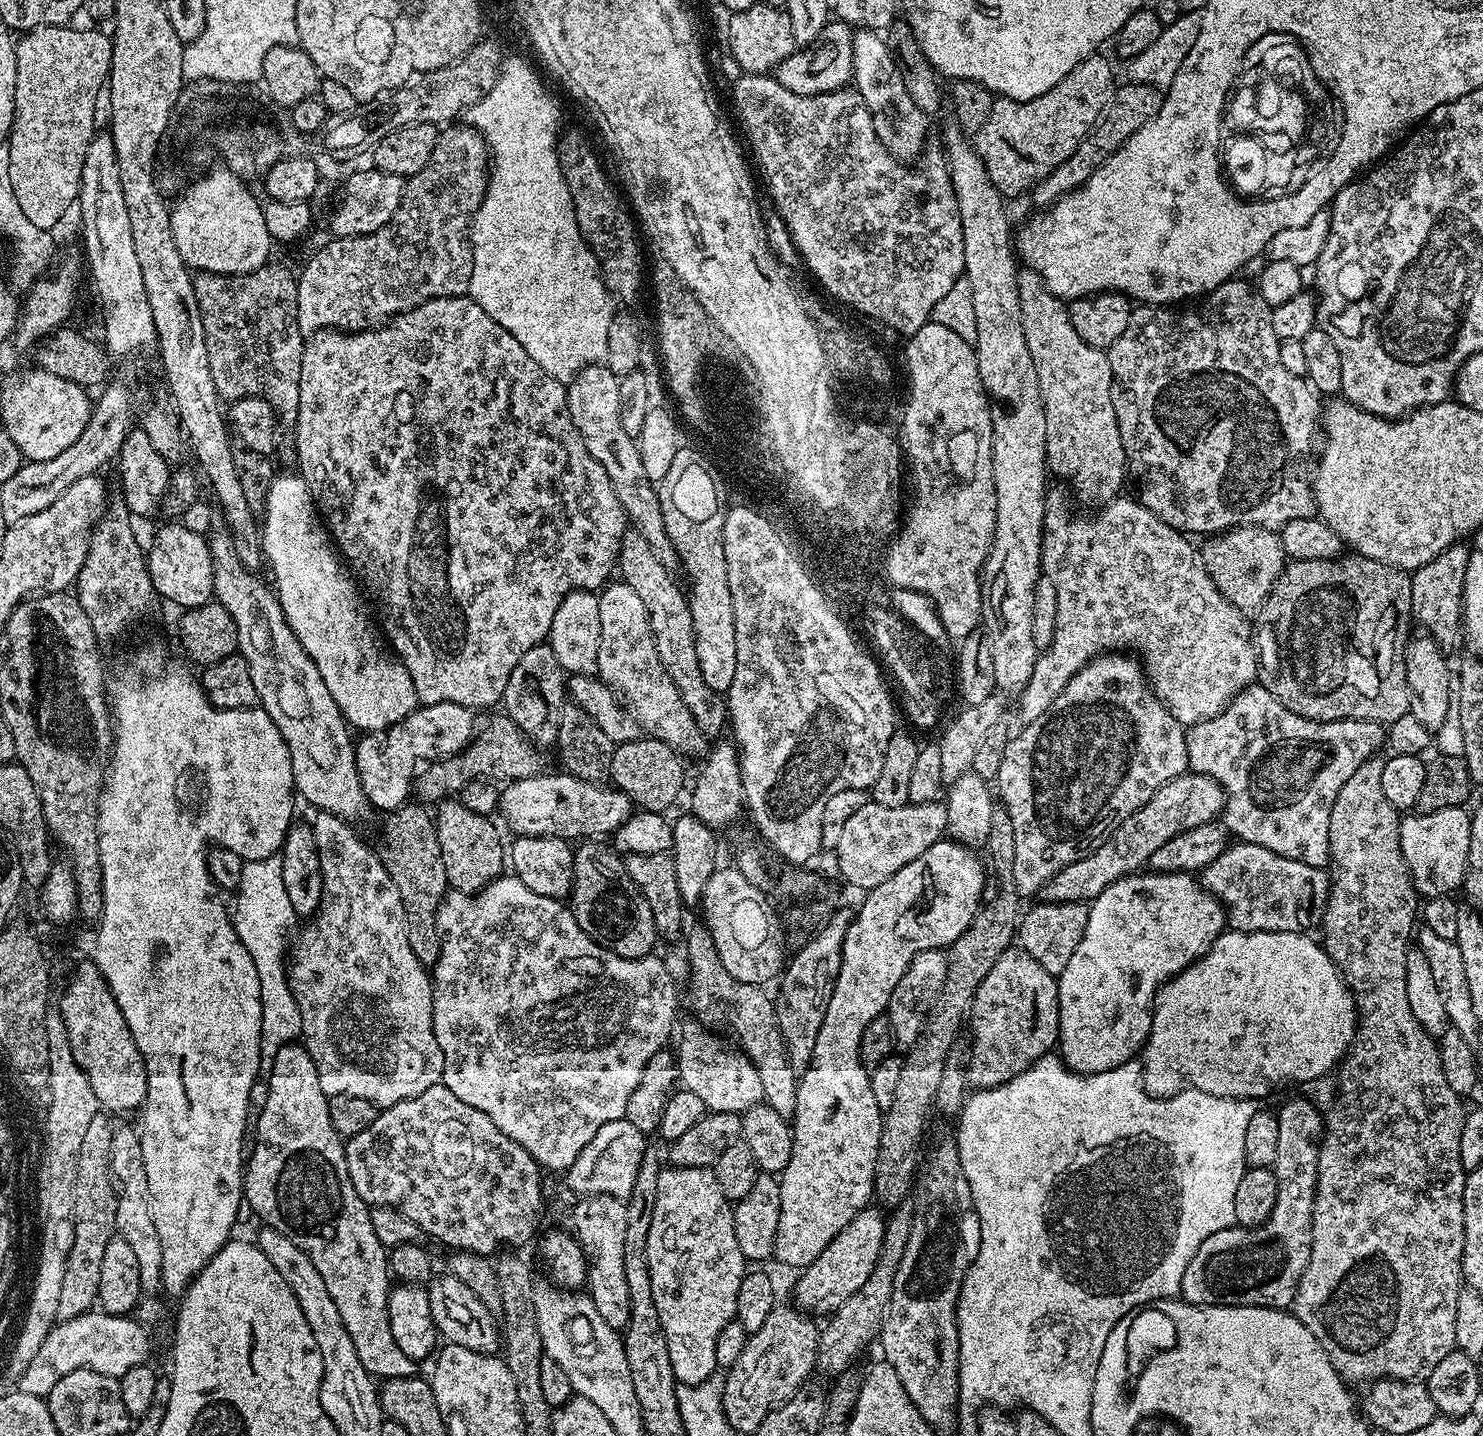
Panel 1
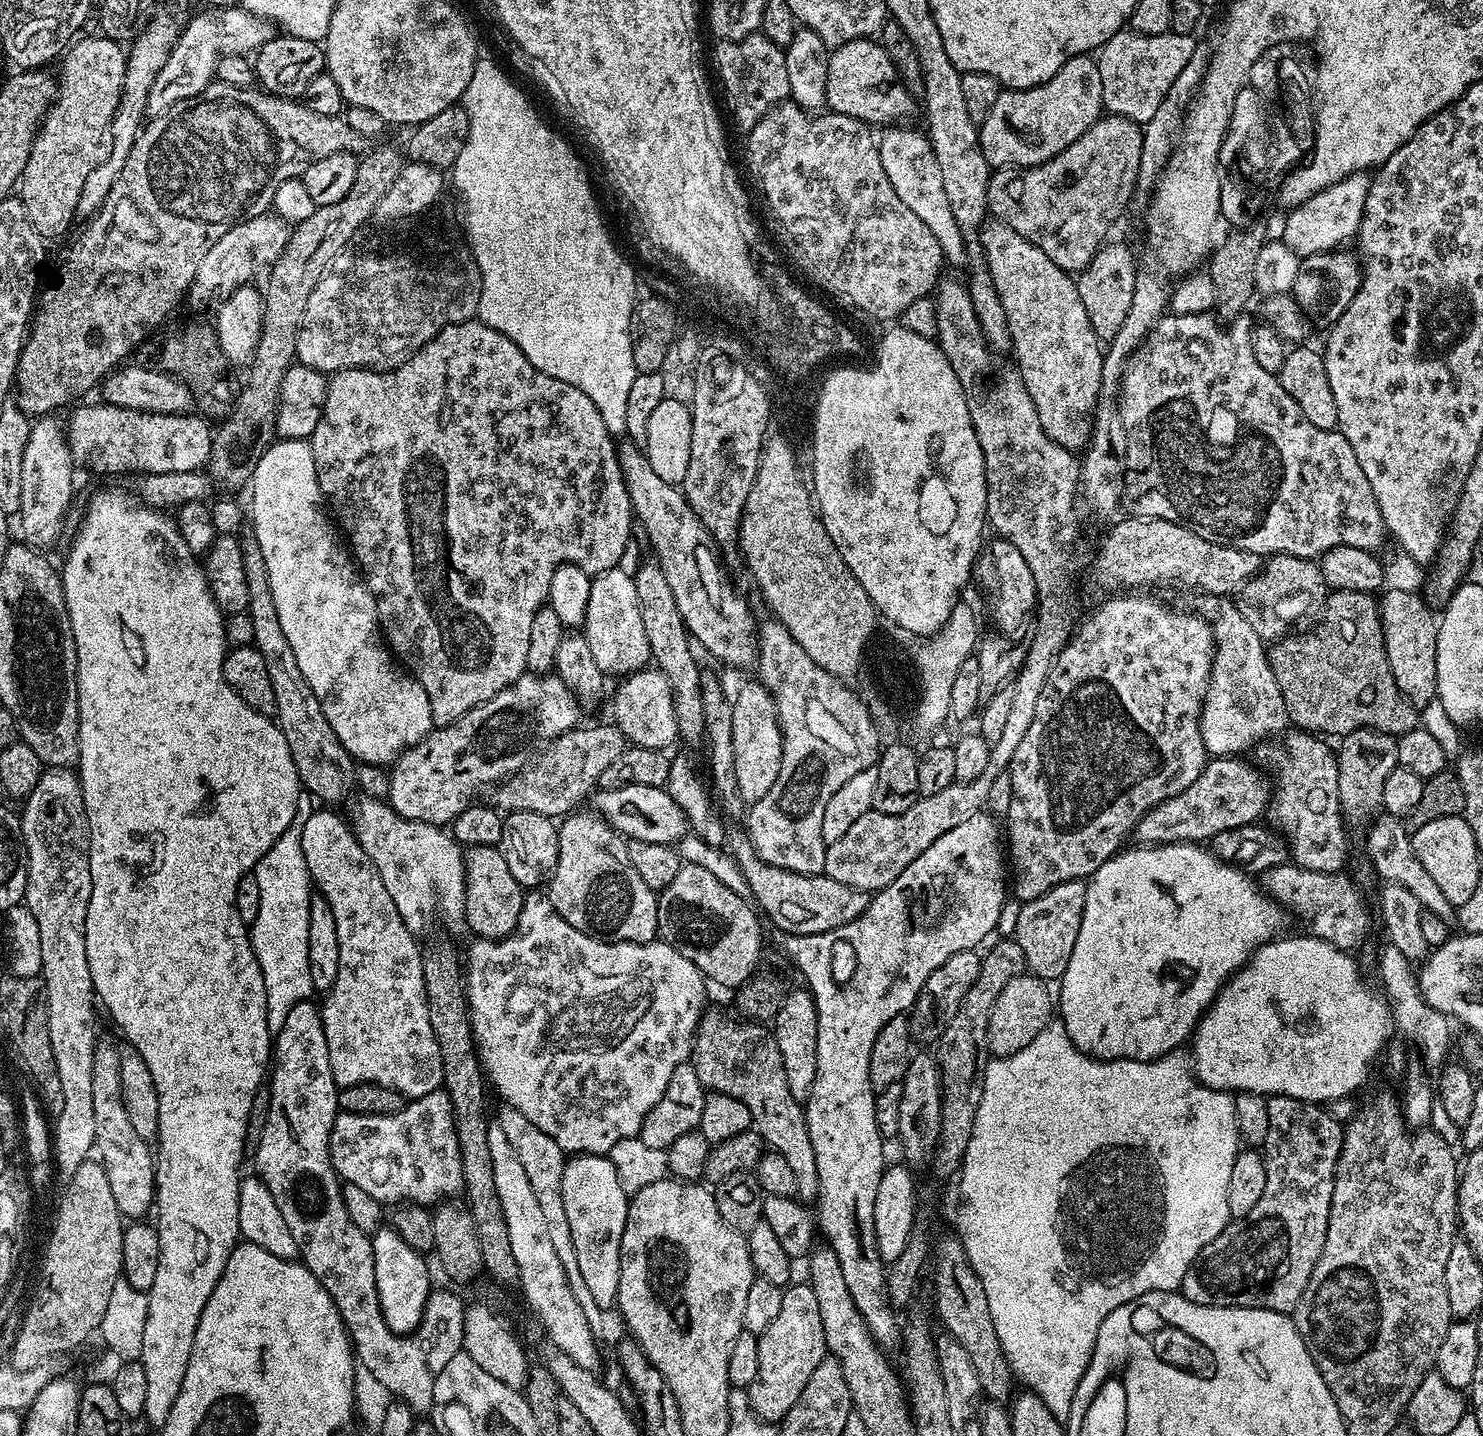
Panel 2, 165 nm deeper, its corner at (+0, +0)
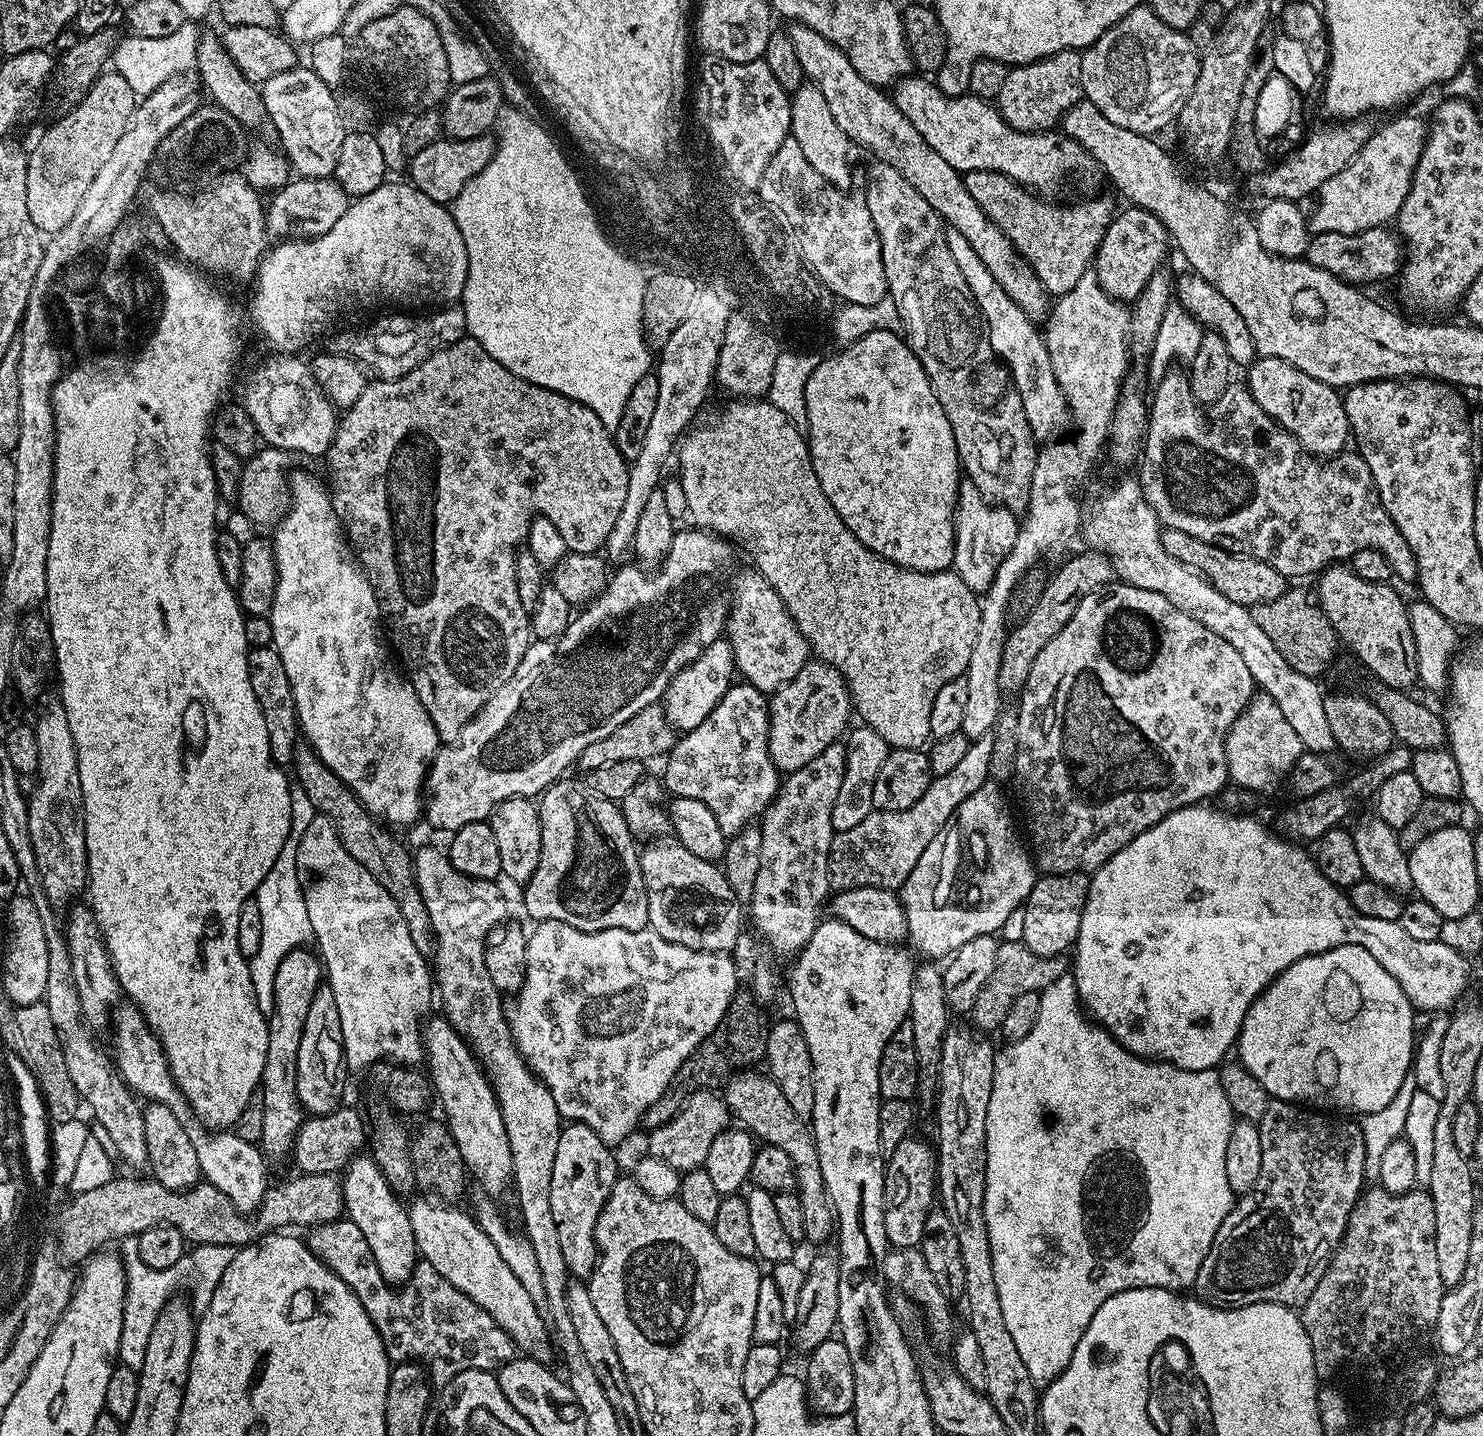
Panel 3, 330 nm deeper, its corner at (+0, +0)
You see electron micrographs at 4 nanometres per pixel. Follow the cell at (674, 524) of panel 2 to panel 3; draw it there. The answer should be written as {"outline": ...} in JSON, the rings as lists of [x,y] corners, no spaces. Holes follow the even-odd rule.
{"outline":[[[752,566],[736,580],[736,600],[734,596],[734,610],[728,613],[726,639],[732,644],[735,671],[765,694],[774,693],[790,682],[810,659],[810,649],[802,630],[798,630],[774,586],[770,586],[763,574]]]}

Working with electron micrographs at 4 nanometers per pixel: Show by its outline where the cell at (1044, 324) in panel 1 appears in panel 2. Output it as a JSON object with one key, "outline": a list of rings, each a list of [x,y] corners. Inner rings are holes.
{"outline":[[[988,222],[983,225],[984,254],[988,264],[986,271],[992,279],[1001,299],[1012,336],[1011,351],[1016,352],[1014,363],[1019,368],[1026,388],[1030,390],[1030,398],[1034,398],[1034,406],[1042,422],[1042,428],[1054,442],[1058,442],[1069,450],[1083,449],[1089,443],[1094,429],[1090,417],[1100,402],[1102,386],[1102,366],[1104,352],[1102,341],[1096,337],[1096,331],[1090,326],[1090,318],[1086,318],[1086,306],[1082,306],[1082,298],[1078,298],[1078,286],[1069,273],[1064,272],[1038,246],[1034,246],[1018,230],[999,222]]]}

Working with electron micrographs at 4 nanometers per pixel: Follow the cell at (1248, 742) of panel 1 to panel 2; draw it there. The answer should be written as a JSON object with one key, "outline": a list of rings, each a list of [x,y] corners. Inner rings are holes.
{"outline":[[[1292,730],[1284,738],[1281,744],[1264,742],[1255,749],[1259,763],[1265,769],[1272,768],[1273,772],[1275,788],[1270,816],[1284,831],[1282,836],[1290,845],[1291,859],[1301,868],[1341,871],[1348,860],[1348,836],[1344,833],[1344,813],[1340,811],[1337,753],[1327,739],[1311,732]]]}

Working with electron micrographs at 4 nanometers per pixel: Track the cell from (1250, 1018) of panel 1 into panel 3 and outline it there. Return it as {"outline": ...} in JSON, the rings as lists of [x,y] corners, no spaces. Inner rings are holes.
{"outline":[[[1347,944],[1338,946],[1334,950],[1326,950],[1322,954],[1302,958],[1298,962],[1294,962],[1294,966],[1282,970],[1280,975],[1272,981],[1272,985],[1250,1006],[1250,1010],[1242,1022],[1242,1030],[1234,1045],[1234,1052],[1235,1055],[1240,1055],[1237,1056],[1239,1063],[1244,1064],[1246,1070],[1250,1070],[1250,1074],[1254,1074],[1254,1078],[1258,1078],[1258,1082],[1262,1082],[1269,1097],[1299,1102],[1304,1106],[1315,1106],[1320,1110],[1339,1110],[1344,1114],[1371,1113],[1388,1106],[1390,1100],[1398,1094],[1399,1087],[1413,1071],[1413,1053],[1416,1051],[1418,1041],[1415,1015],[1417,1016],[1417,1013],[1414,1011],[1412,1003],[1406,998],[1400,983],[1394,978],[1390,978],[1390,974],[1385,968],[1378,966],[1378,961],[1371,956],[1370,950],[1357,944]]]}

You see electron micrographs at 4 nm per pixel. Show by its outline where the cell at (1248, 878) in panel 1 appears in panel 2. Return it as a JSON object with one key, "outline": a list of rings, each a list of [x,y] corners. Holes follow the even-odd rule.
{"outline":[[[1295,862],[1273,864],[1262,879],[1262,887],[1285,913],[1297,916],[1302,923],[1308,924],[1307,931],[1318,940],[1325,940],[1335,948],[1353,950],[1368,936],[1372,928],[1372,916],[1368,904],[1360,893],[1360,888],[1344,876],[1343,871],[1319,872],[1301,868]]]}

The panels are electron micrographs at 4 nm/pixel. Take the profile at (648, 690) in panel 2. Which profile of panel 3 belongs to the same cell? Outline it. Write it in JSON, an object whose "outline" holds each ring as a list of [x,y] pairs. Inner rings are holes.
{"outline":[[[726,638],[715,640],[694,662],[686,665],[668,683],[662,697],[667,721],[680,732],[694,729],[709,716],[710,711],[725,696],[726,690],[733,683],[735,674],[732,644]]]}

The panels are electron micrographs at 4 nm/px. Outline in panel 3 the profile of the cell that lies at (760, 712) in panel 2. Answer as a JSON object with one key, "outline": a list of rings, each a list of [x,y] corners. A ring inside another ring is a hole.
{"outline":[[[809,659],[790,682],[771,693],[768,702],[768,749],[776,771],[796,772],[806,762],[818,758],[822,750],[845,735],[848,719],[853,716],[852,693],[842,674],[822,660]]]}

